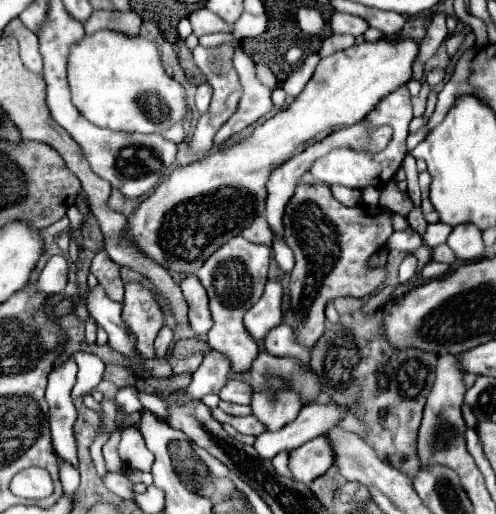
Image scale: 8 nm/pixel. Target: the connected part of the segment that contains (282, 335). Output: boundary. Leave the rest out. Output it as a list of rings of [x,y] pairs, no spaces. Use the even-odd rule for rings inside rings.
[[[286,324],[272,328],[264,336],[264,348],[268,352],[274,352],[276,356],[296,356],[302,364],[310,362],[310,350],[300,348],[300,344],[296,344],[296,338],[292,336],[292,328],[288,328]]]

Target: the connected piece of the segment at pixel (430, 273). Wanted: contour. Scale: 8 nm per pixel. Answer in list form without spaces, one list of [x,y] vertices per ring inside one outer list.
[[[430,260],[430,262],[422,268],[422,276],[424,276],[426,280],[442,278],[442,276],[446,276],[448,272],[450,272],[450,266],[448,266],[448,264],[440,264],[440,262],[434,262],[434,260]]]

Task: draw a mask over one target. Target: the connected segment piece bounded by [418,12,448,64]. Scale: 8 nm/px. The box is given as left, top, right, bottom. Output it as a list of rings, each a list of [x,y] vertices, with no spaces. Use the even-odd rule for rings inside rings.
[[[442,12],[434,14],[430,24],[428,24],[428,32],[426,32],[426,38],[422,40],[420,44],[420,54],[418,54],[418,60],[420,64],[426,64],[434,54],[436,50],[440,48],[440,44],[446,40],[448,36],[448,28],[446,28],[446,16]]]

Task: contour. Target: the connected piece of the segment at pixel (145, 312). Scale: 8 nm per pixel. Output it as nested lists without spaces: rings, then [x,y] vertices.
[[[126,282],[126,298],[122,320],[126,328],[138,338],[140,356],[152,358],[154,338],[166,324],[164,314],[156,302],[156,296],[140,282]]]

